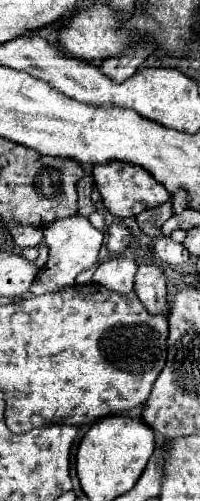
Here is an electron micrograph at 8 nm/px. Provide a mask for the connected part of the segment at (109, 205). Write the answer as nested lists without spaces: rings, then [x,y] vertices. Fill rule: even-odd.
[[[122,161],[98,163],[92,167],[92,173],[94,173],[94,181],[98,185],[98,191],[102,195],[104,207],[116,217],[122,217],[122,219],[136,217],[138,213],[158,207],[170,199],[168,191],[158,181],[154,181],[154,177],[146,169],[136,167],[132,163],[122,163]]]

